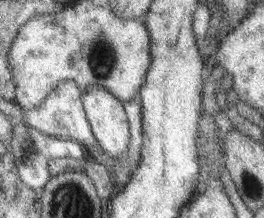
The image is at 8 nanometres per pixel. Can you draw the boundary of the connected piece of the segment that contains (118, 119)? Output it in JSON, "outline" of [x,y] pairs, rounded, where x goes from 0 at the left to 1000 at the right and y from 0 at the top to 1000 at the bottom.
{"outline":[[[345,390],[307,450],[360,642],[367,665],[383,674],[383,693],[417,720],[470,720],[489,688],[500,624],[496,537],[473,500],[470,468],[439,454],[383,390]]]}

